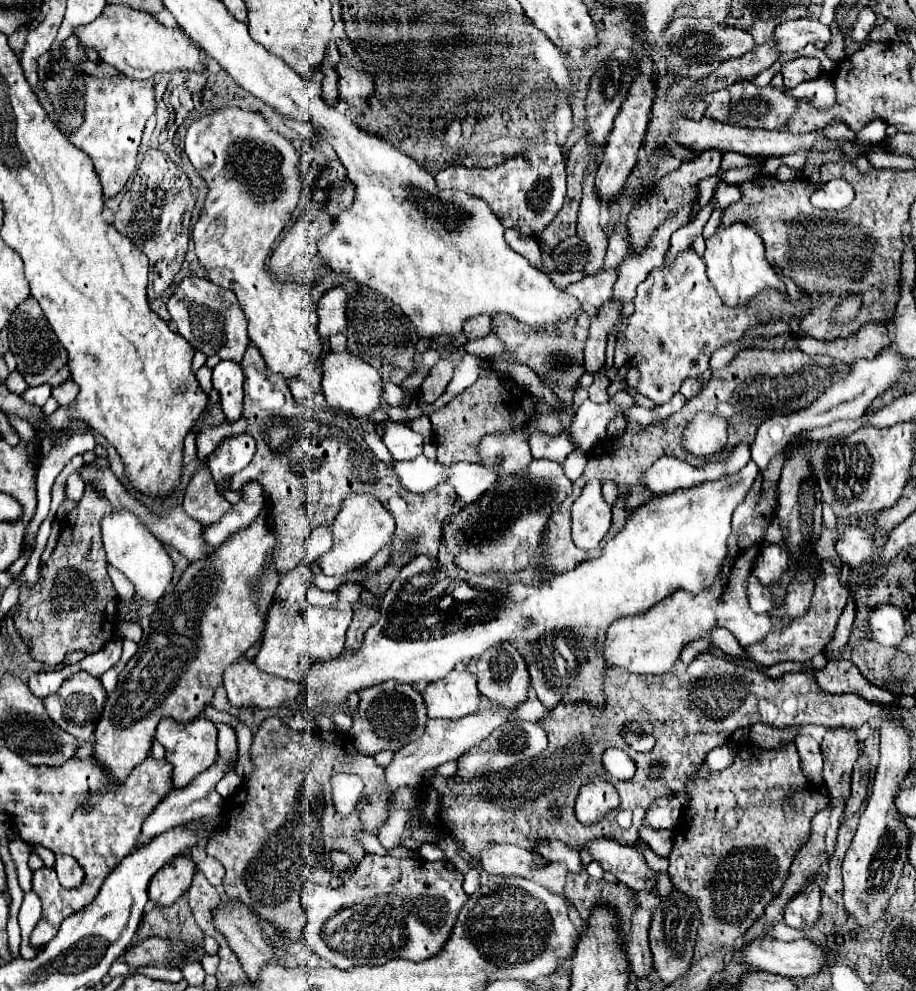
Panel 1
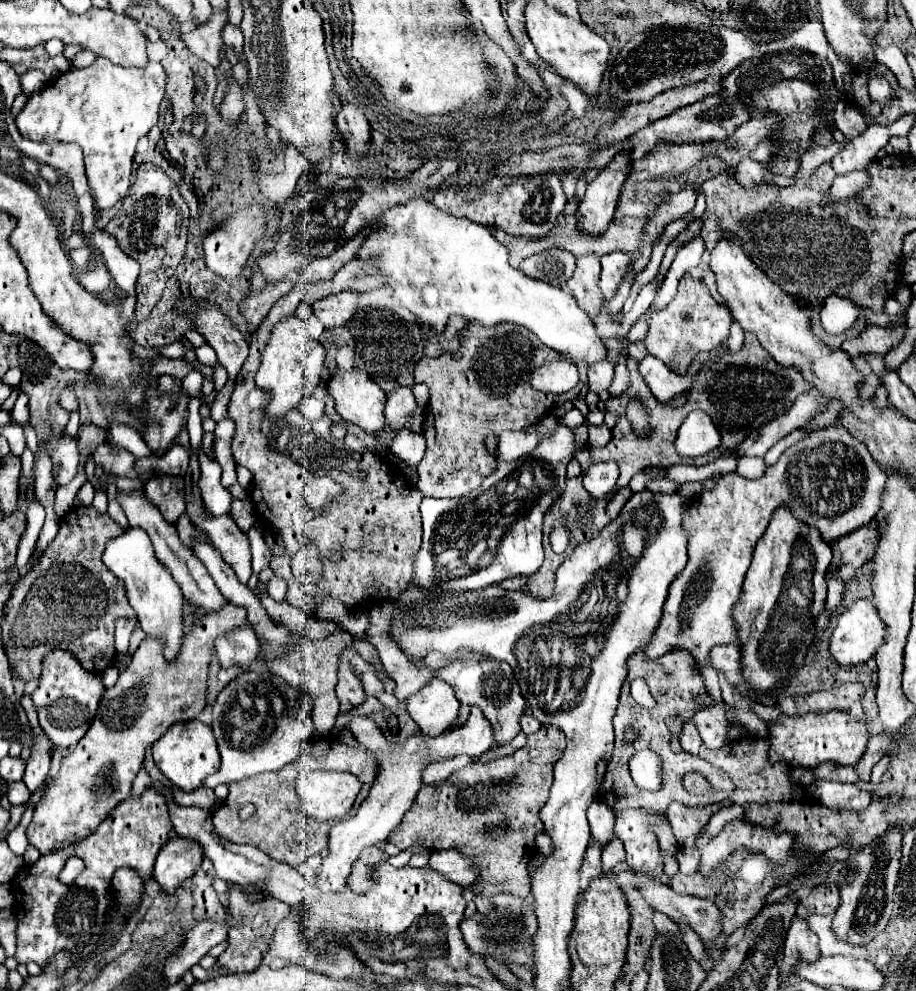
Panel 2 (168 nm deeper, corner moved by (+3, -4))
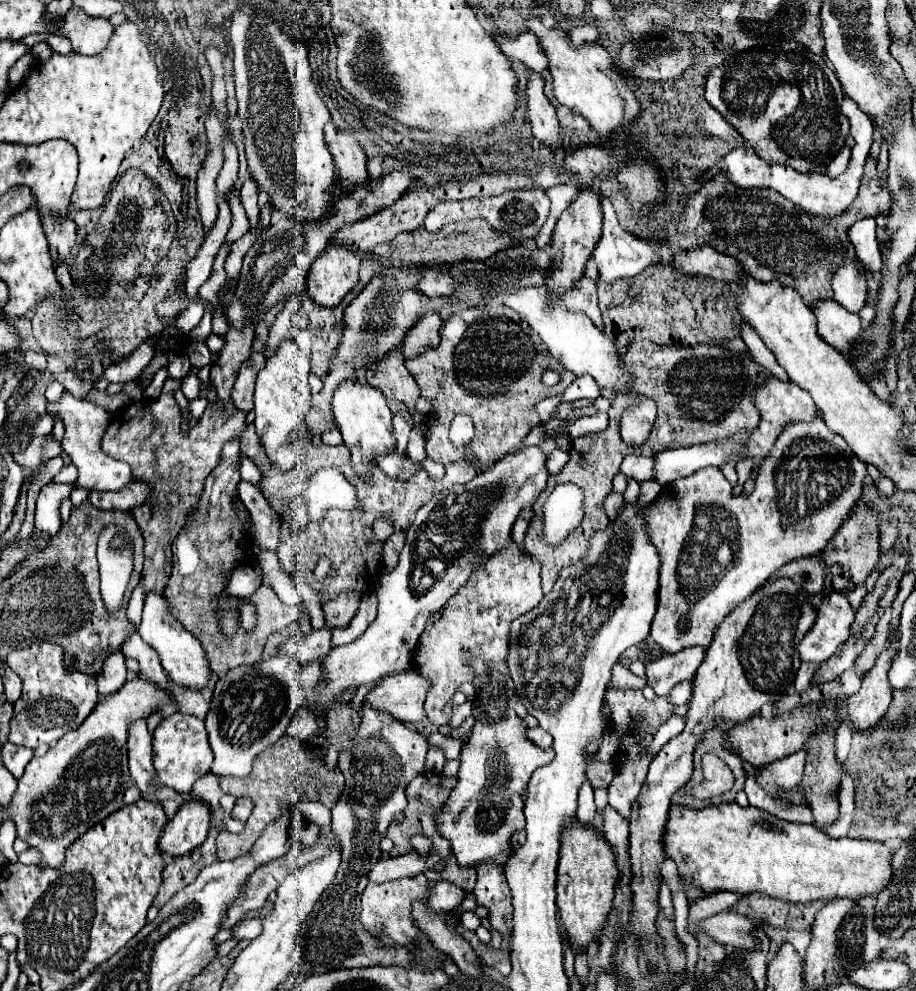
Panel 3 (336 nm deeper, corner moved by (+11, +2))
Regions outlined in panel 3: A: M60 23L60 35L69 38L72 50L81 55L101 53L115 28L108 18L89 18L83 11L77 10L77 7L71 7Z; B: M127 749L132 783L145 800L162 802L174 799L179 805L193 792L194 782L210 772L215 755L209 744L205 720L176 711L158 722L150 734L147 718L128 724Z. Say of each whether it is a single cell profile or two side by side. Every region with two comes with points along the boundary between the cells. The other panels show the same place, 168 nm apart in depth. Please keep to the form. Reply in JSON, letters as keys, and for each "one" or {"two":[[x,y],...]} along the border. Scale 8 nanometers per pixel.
{"A":"one","B":{"two":[[151,734],[150,753],[154,771],[151,782],[156,787],[167,786],[185,797]]}}

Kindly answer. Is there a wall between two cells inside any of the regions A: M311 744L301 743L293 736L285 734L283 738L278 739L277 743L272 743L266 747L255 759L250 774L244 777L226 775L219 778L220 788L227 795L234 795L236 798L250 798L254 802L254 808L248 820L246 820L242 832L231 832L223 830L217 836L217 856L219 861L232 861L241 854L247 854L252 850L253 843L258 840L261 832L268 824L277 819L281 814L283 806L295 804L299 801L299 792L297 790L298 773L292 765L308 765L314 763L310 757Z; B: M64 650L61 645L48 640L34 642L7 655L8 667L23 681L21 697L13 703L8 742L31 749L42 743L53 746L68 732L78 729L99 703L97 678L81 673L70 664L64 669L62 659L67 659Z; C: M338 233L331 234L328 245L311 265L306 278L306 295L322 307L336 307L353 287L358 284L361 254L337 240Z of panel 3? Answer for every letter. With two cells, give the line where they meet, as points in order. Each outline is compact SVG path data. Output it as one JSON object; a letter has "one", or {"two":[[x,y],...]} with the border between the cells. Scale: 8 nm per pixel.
{"A":"one","B":"one","C":"one"}

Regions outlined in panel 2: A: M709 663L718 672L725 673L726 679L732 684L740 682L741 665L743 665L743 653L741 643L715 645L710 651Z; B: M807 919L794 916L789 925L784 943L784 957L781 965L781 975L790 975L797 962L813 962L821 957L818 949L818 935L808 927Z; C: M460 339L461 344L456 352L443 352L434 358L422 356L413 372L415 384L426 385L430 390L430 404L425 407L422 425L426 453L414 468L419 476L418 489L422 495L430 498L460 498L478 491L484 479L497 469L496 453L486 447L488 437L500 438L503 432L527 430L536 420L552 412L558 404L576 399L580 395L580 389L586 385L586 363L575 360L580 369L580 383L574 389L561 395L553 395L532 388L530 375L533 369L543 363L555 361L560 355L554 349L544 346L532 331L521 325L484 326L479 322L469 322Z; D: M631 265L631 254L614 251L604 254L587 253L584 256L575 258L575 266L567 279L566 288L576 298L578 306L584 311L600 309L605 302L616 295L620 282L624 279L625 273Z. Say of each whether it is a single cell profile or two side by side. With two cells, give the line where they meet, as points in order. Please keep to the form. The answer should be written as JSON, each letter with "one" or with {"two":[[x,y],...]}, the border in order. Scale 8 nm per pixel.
{"A":"one","B":"one","C":"one","D":{"two":[[601,256],[596,287],[600,292],[600,298],[604,302]]}}

